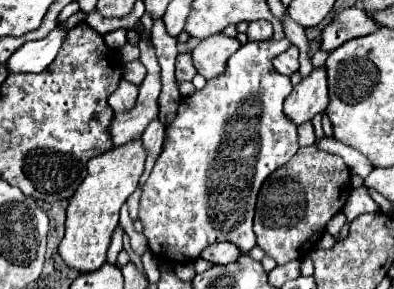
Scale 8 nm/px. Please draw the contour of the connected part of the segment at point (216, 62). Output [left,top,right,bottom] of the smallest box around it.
[194,34,240,80]

